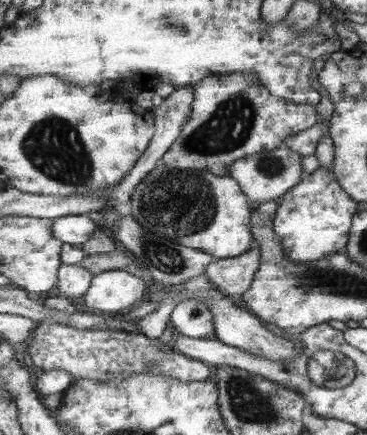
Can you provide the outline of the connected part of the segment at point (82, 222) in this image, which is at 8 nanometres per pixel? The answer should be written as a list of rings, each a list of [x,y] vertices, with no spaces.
[[[68,215],[54,221],[53,234],[65,244],[83,246],[93,238],[100,224],[88,215]]]

